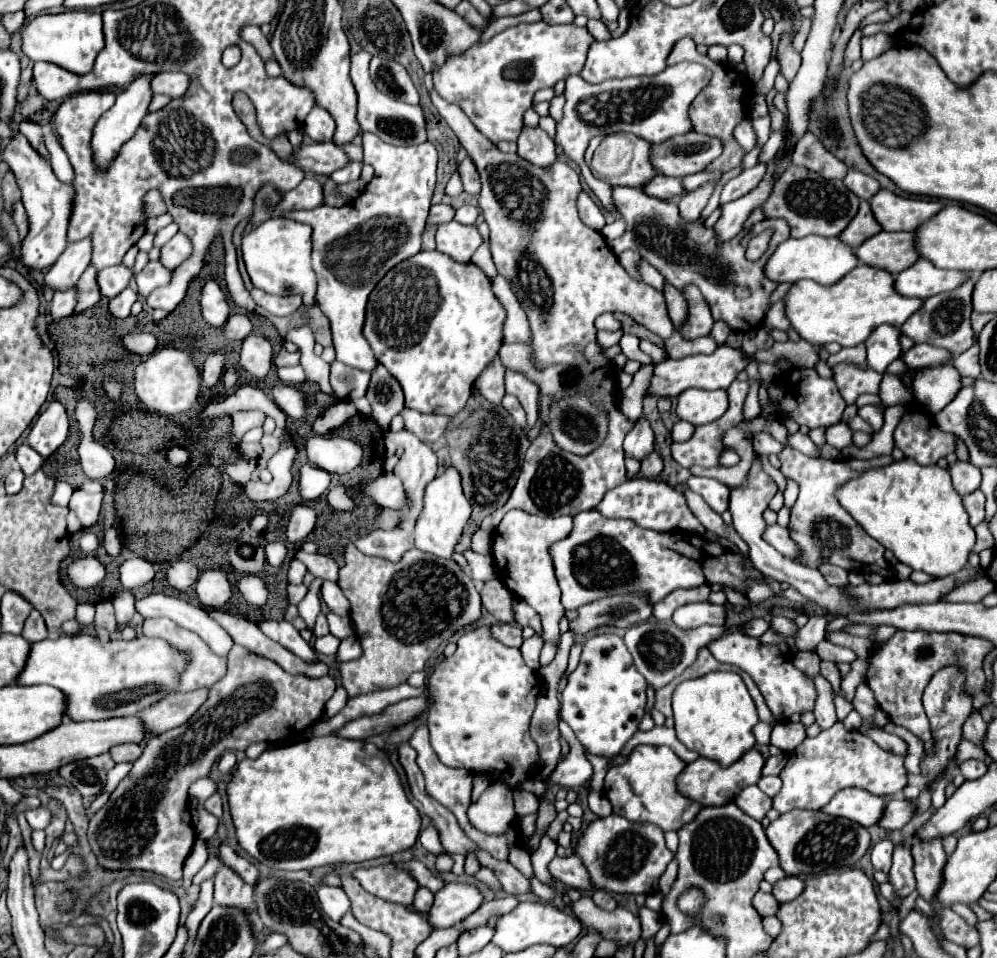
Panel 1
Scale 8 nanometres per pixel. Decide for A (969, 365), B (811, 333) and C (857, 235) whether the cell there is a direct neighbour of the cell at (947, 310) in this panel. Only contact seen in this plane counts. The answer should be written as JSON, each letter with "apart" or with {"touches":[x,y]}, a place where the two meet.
{"A":{"touches":[965,350]},"B":{"touches":[911,314]},"C":"apart"}

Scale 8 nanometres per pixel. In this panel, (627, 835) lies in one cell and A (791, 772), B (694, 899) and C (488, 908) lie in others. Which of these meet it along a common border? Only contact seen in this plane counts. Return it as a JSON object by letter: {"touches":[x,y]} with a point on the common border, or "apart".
{"A":"apart","B":"apart","C":"apart"}

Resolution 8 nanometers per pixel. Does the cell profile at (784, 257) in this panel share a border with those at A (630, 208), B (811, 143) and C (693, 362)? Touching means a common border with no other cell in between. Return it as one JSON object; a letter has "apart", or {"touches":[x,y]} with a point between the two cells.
{"A":{"touches":[769,258]},"B":"apart","C":"apart"}

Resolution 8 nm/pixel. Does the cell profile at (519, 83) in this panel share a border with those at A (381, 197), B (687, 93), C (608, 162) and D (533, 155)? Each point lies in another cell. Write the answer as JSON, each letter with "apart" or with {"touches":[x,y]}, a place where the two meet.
{"A":"apart","B":{"touches":[571,74]},"C":"apart","D":{"touches":[519,133]}}

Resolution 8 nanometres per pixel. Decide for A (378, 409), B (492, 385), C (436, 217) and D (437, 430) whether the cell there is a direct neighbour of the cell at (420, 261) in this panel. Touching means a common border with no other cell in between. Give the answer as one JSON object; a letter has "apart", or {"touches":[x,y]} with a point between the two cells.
{"A":{"touches":[396,380]},"B":{"touches":[483,368]},"C":"apart","D":{"touches":[427,414]}}

